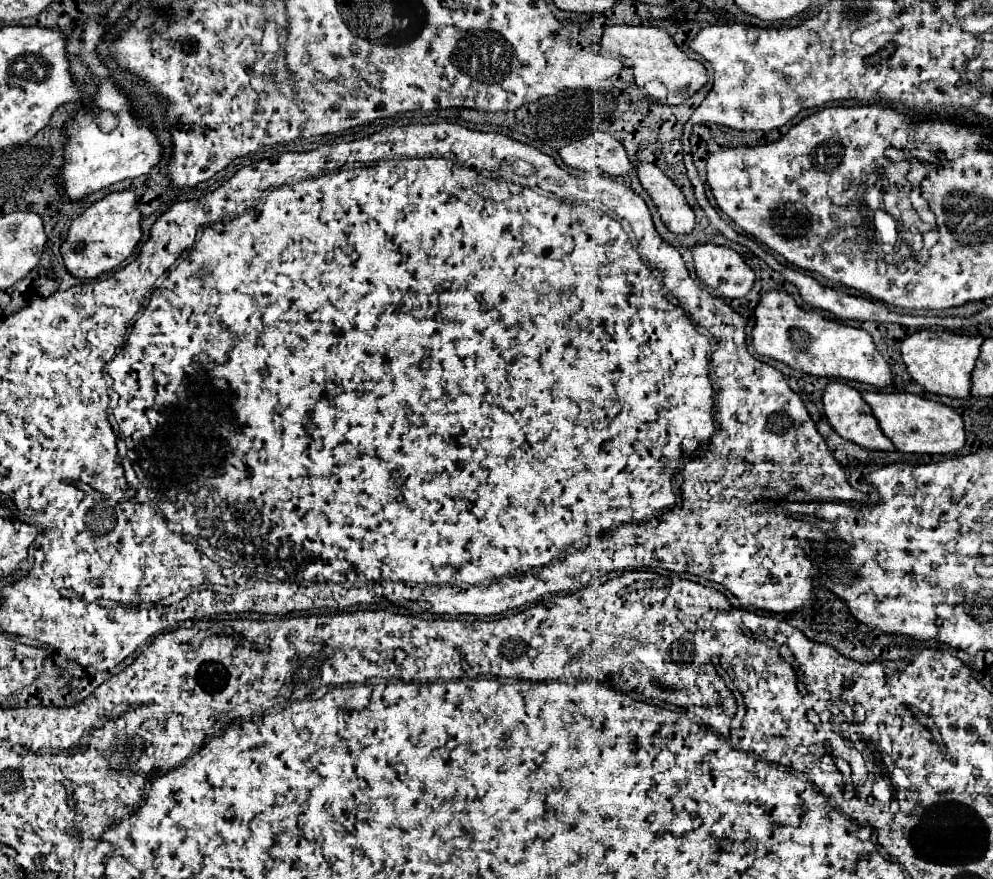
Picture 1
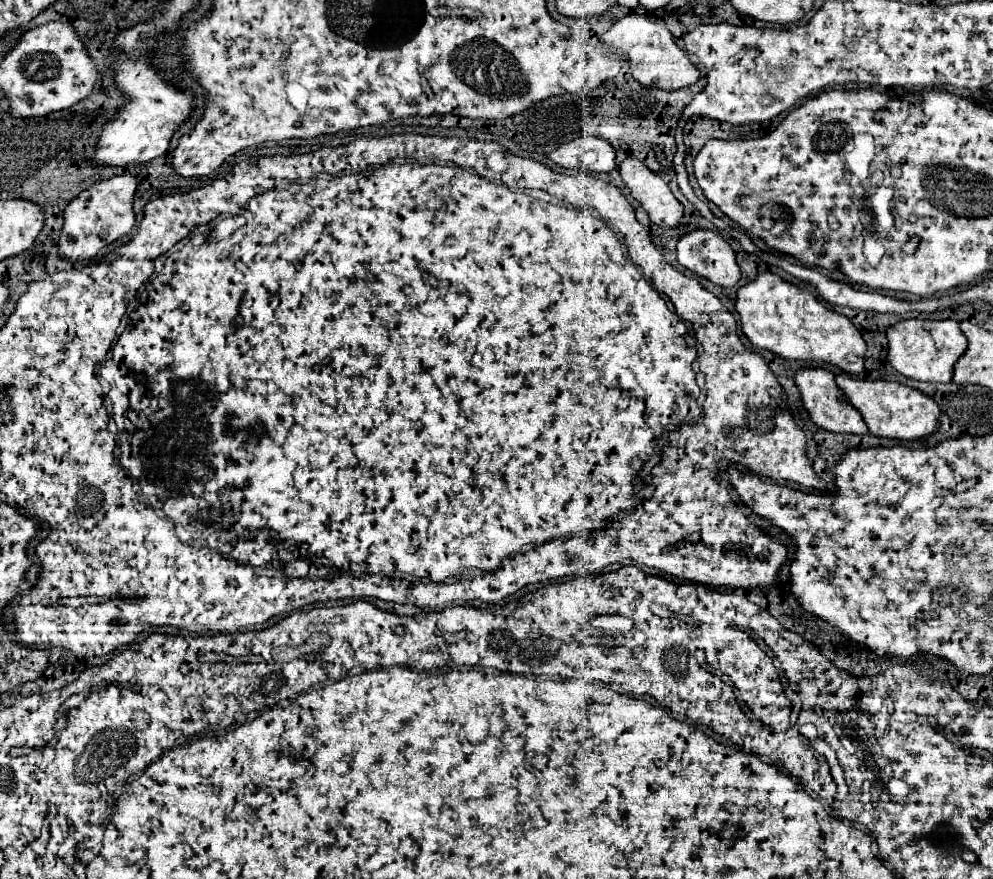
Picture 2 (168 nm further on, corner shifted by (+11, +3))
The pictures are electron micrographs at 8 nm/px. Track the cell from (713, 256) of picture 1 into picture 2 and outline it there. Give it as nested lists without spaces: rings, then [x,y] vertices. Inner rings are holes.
[[[693,230],[677,244],[677,260],[697,276],[719,286],[735,286],[739,282],[739,266],[729,242],[713,230]]]

